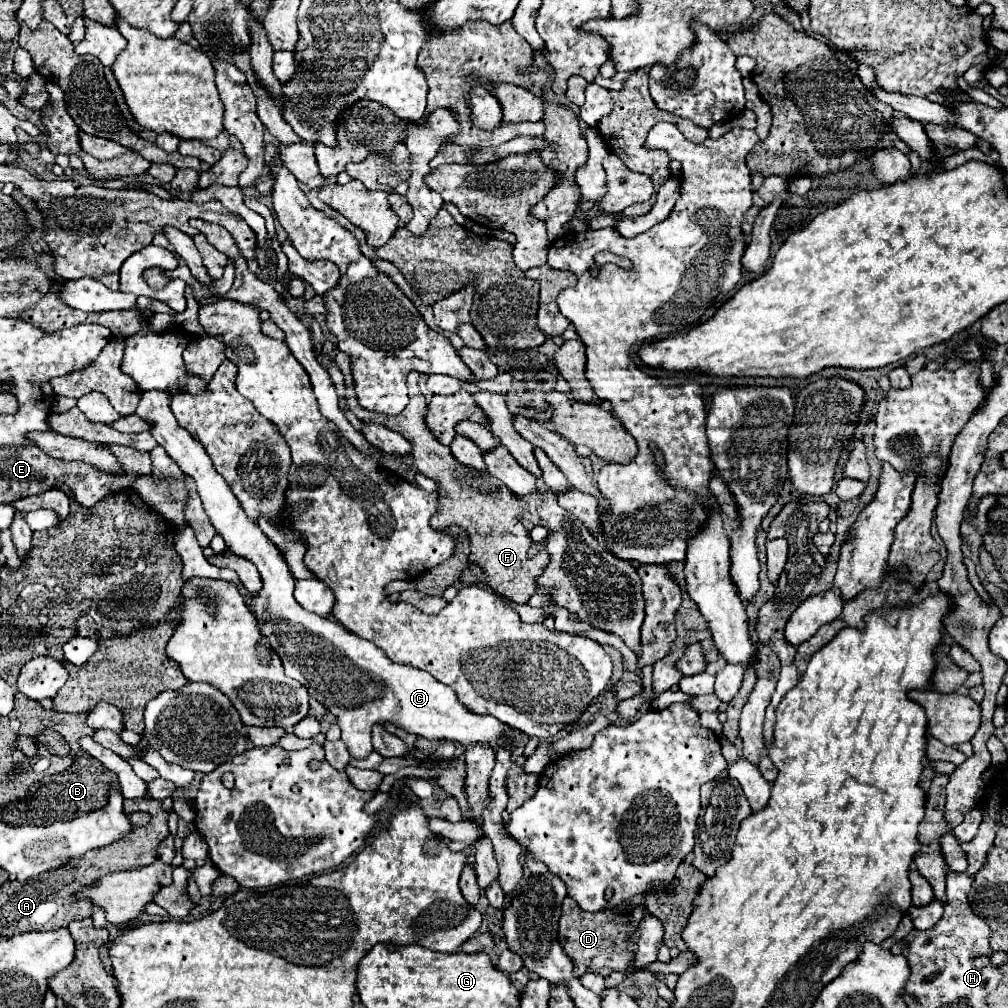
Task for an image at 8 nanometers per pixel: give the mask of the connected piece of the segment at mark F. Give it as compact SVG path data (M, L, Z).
M339 352L335 362L344 376L346 386L345 398L350 410L356 414L358 420L364 422L378 422L388 426L390 430L400 432L410 444L412 444L412 456L414 466L428 478L432 478L438 486L440 494L440 508L432 516L430 524L434 528L446 528L446 526L460 526L470 536L470 564L476 562L486 572L486 582L496 592L512 598L518 604L528 604L530 596L536 590L536 578L544 572L544 566L548 566L548 552L544 550L544 540L538 544L538 552L534 558L528 556L532 542L530 532L520 522L522 512L526 512L526 504L520 496L510 494L508 486L504 486L498 478L492 478L492 474L476 474L476 470L468 470L468 466L460 466L456 458L452 458L452 452L448 446L442 446L434 434L426 428L424 416L426 416L426 398L422 396L418 388L418 372L408 374L408 390L410 390L410 402L402 410L402 414L396 414L388 418L388 414L376 414L368 411L358 403L354 395L355 385L351 374L350 357Z

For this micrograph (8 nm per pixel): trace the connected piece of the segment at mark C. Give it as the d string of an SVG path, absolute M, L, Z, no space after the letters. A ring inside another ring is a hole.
M162 390L142 392L136 414L150 424L152 436L160 446L164 446L180 470L196 480L204 510L214 528L222 534L228 550L256 564L264 582L264 588L252 602L260 630L270 638L272 648L284 662L286 674L304 684L308 694L336 716L342 728L342 740L352 758L364 760L373 752L372 724L396 724L402 730L428 740L454 740L464 746L476 742L496 744L500 738L508 738L516 744L522 742L524 732L502 724L490 714L472 714L472 710L462 706L452 688L438 682L428 672L396 664L378 646L352 634L338 622L304 610L292 594L294 578L280 550L264 536L258 524L244 514L226 480L214 470L202 444L176 422L170 410L170 394Z

